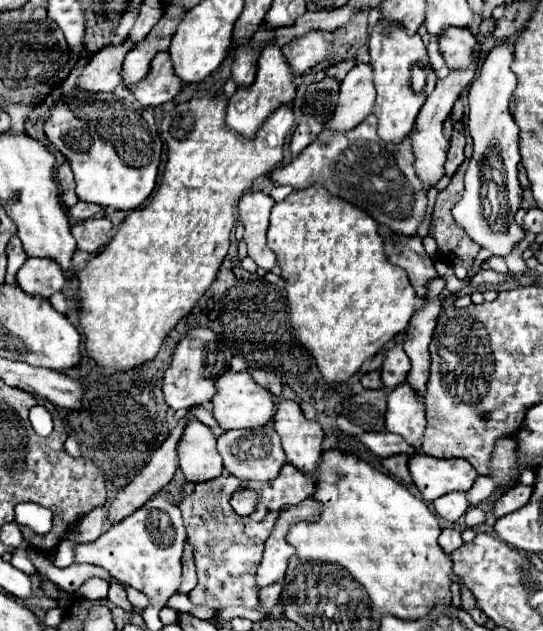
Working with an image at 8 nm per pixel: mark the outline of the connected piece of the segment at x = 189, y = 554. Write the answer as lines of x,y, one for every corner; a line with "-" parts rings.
185,543
185,553
183,553
183,583
179,587
179,593
189,593
195,585
197,585
197,571
195,571
193,547
191,547
191,543

